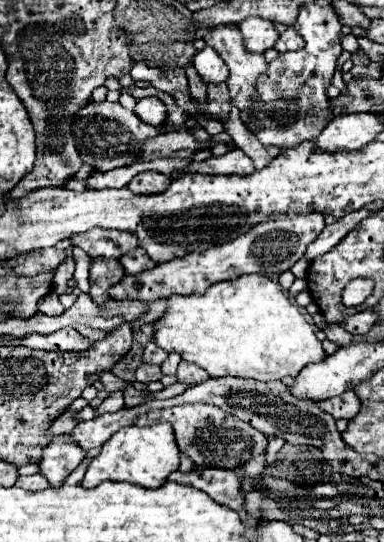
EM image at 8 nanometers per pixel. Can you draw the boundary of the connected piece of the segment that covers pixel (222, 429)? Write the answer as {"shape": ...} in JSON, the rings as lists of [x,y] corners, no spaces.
{"shape":[[[192,403],[192,405],[176,405],[170,409],[150,411],[148,415],[140,415],[136,425],[154,425],[158,421],[168,421],[174,427],[176,441],[182,453],[186,453],[196,465],[200,467],[224,467],[224,469],[242,469],[246,461],[266,453],[268,437],[254,429],[252,425],[224,413],[220,407],[206,405],[206,403]]]}

